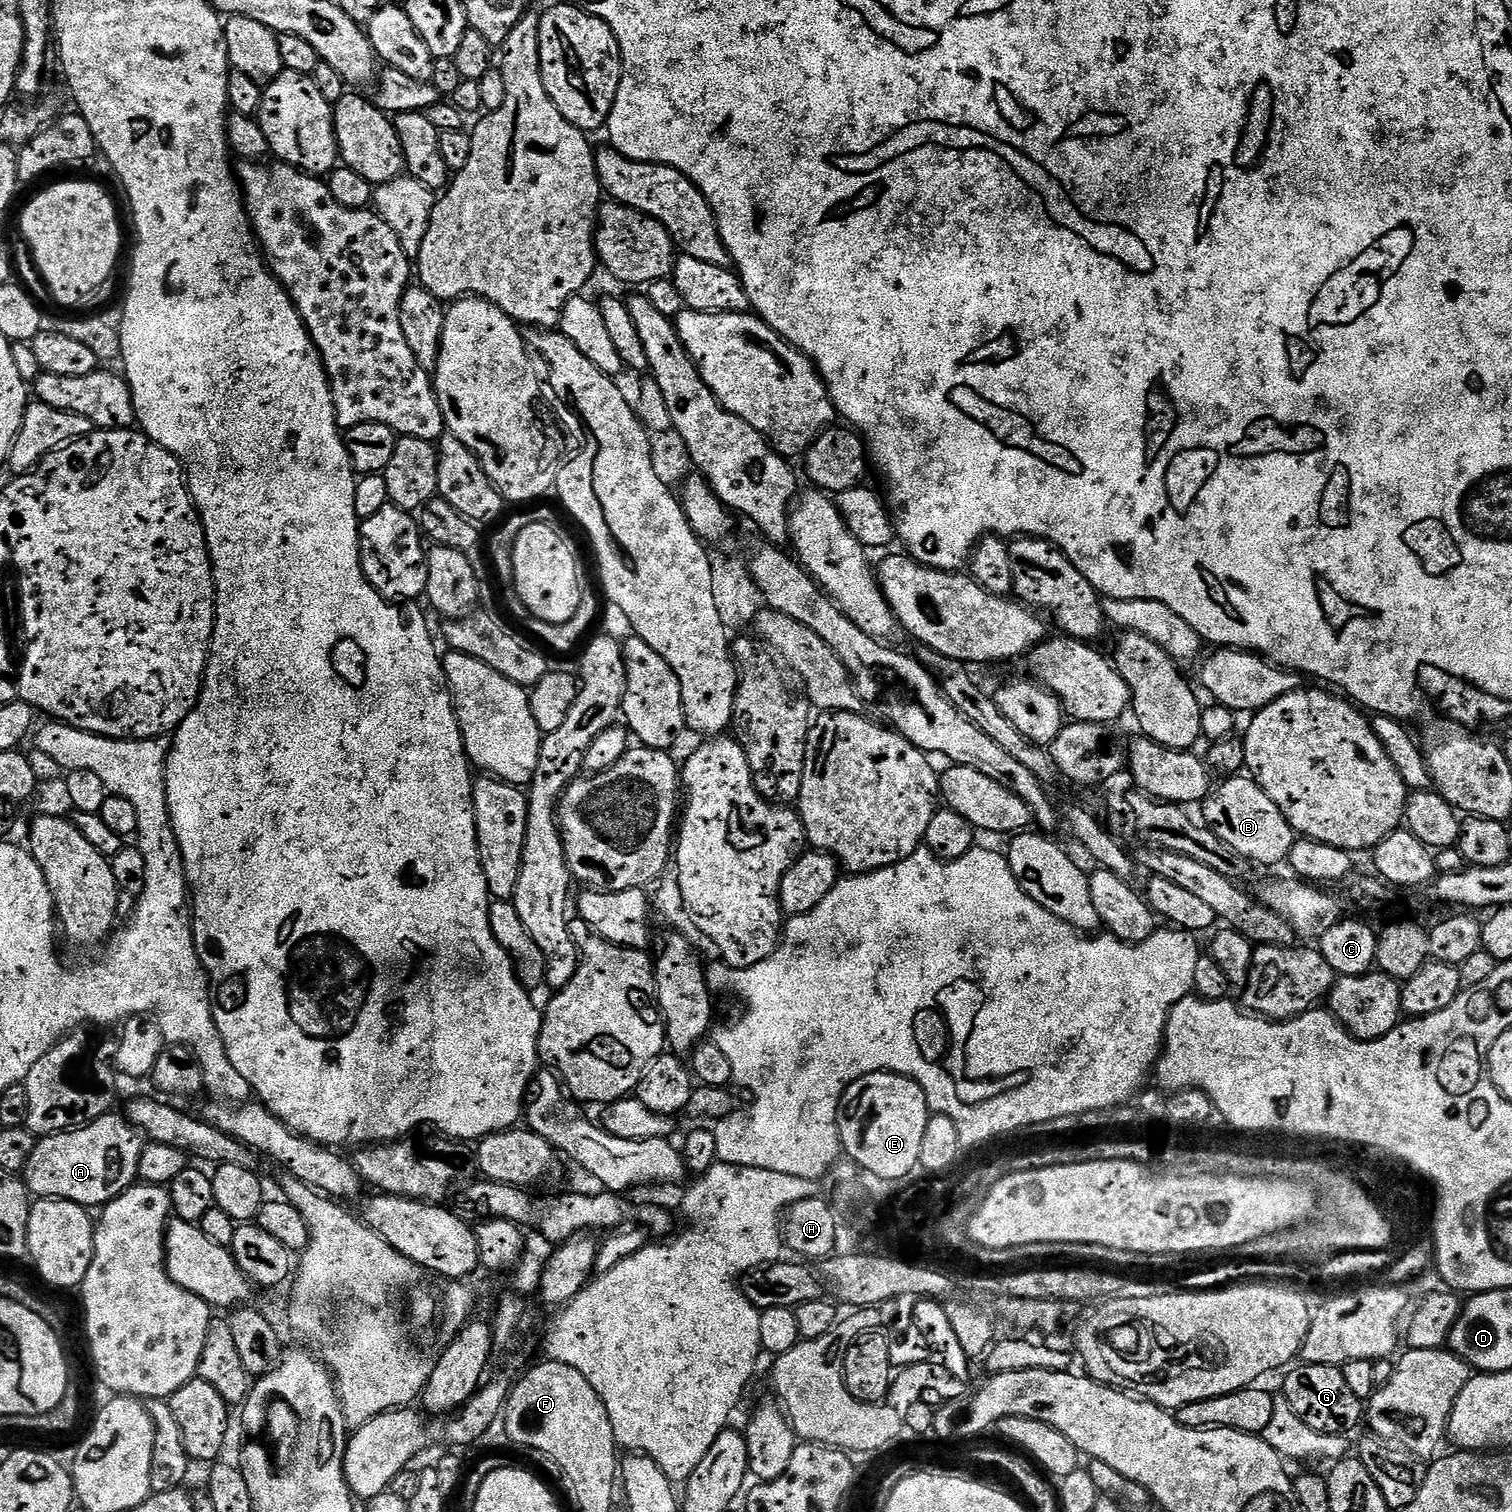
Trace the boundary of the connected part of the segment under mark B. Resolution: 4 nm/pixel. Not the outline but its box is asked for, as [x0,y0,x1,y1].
[1203,774,1298,866]

